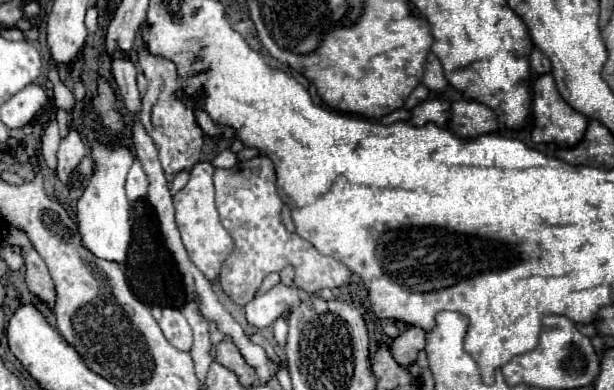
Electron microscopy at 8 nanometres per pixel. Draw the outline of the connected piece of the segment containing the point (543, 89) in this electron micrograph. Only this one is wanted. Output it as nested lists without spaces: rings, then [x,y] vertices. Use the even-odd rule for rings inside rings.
[[[542,74],[536,84],[534,84],[534,102],[532,102],[532,140],[534,142],[552,142],[558,146],[574,146],[582,140],[586,126],[588,126],[588,118],[580,112],[576,112],[574,108],[570,108],[564,98],[560,96],[560,92],[556,90],[556,82],[552,78],[552,74]]]

